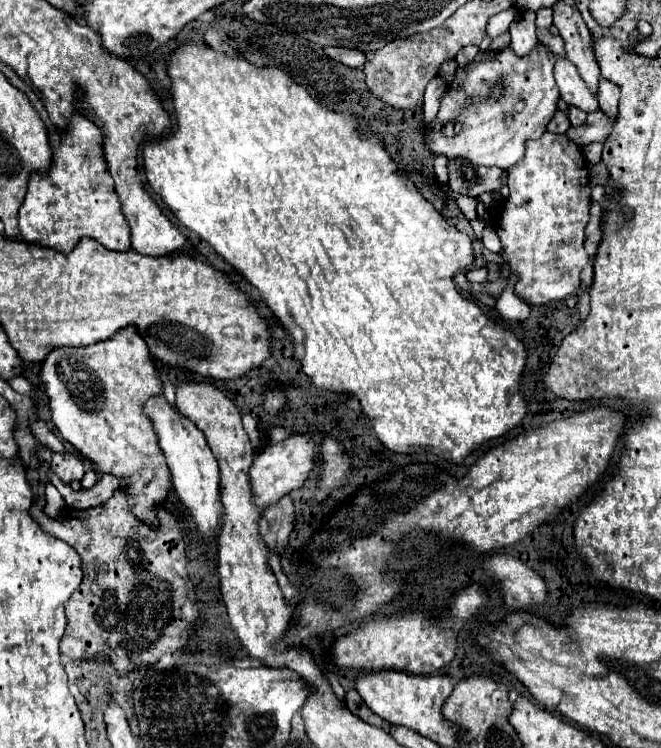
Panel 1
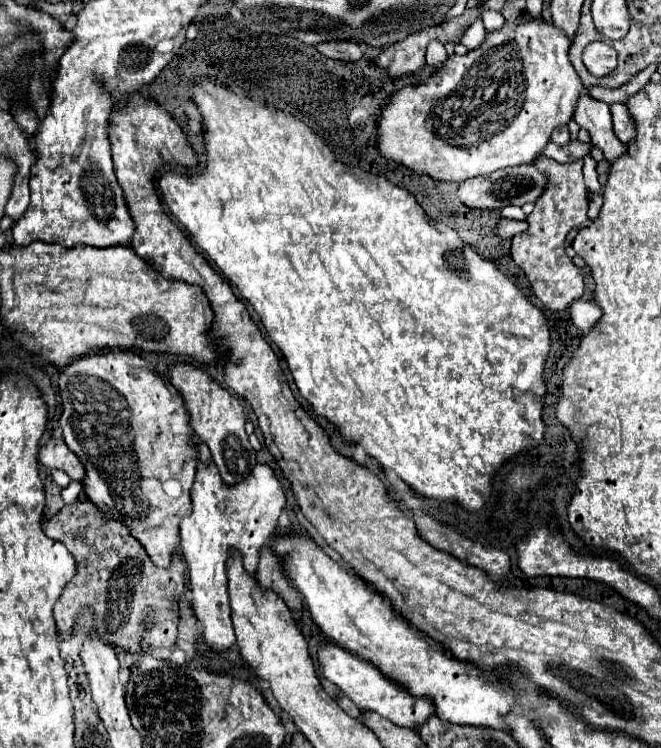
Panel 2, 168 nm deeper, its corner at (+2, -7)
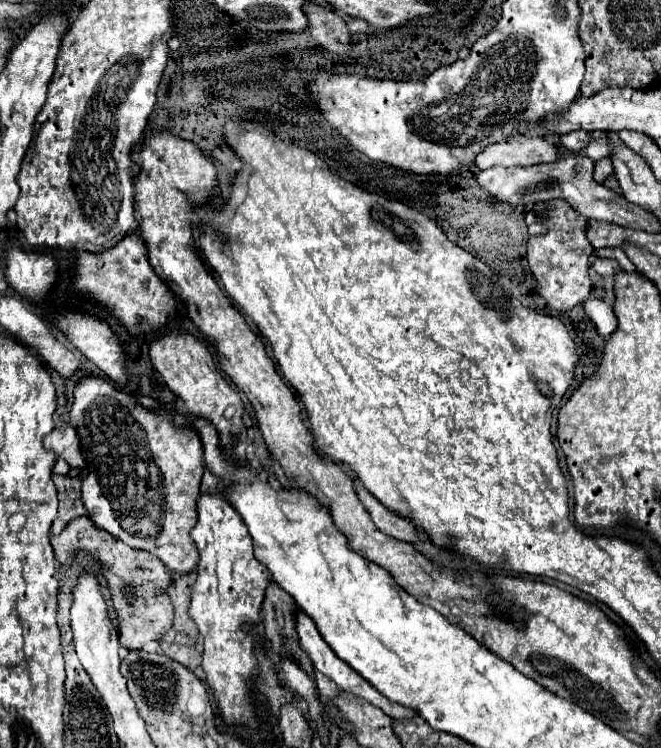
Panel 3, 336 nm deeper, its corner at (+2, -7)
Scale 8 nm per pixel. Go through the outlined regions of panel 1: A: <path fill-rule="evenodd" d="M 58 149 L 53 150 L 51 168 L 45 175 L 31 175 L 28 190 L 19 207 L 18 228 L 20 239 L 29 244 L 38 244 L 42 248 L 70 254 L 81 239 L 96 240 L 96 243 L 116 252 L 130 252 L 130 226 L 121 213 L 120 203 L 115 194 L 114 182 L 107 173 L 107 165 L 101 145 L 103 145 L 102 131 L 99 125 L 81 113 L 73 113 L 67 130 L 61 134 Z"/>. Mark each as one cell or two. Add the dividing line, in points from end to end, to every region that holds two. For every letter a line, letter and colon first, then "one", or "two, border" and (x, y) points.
A: one

